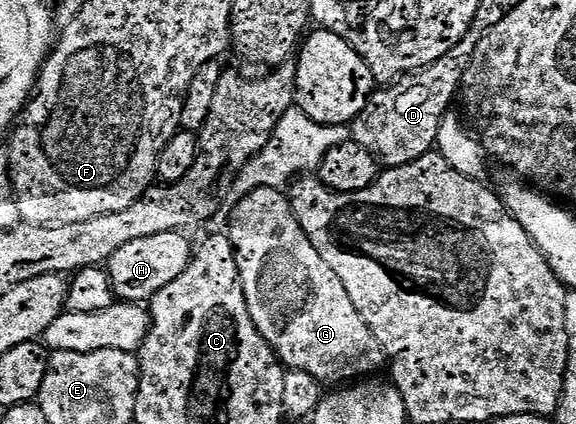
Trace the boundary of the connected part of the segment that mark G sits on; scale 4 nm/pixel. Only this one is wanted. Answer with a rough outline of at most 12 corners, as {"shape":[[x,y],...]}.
{"shape":[[288,196],[234,205],[229,238],[257,333],[320,385],[383,350]]}

